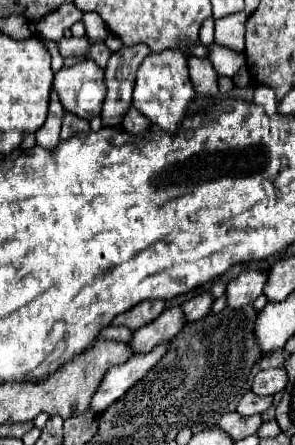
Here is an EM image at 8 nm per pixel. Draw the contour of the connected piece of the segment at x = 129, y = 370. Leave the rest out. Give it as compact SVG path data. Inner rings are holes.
M164 343L164 347L156 347L156 351L150 351L148 355L136 355L134 359L110 367L98 387L98 391L94 393L88 411L92 411L94 415L102 413L106 407L110 407L116 399L120 399L140 377L146 375L146 371L150 371L158 359L162 359L162 355L166 353L170 343Z

